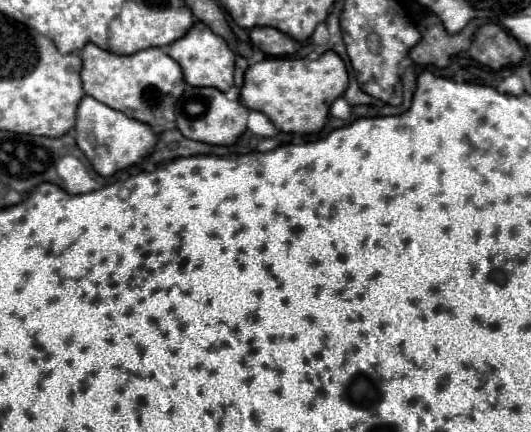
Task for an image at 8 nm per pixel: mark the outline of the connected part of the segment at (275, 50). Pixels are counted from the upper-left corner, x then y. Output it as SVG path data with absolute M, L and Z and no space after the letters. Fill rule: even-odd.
M253 28L251 44L265 52L267 56L291 56L295 54L295 42L287 34L279 32L277 28Z

